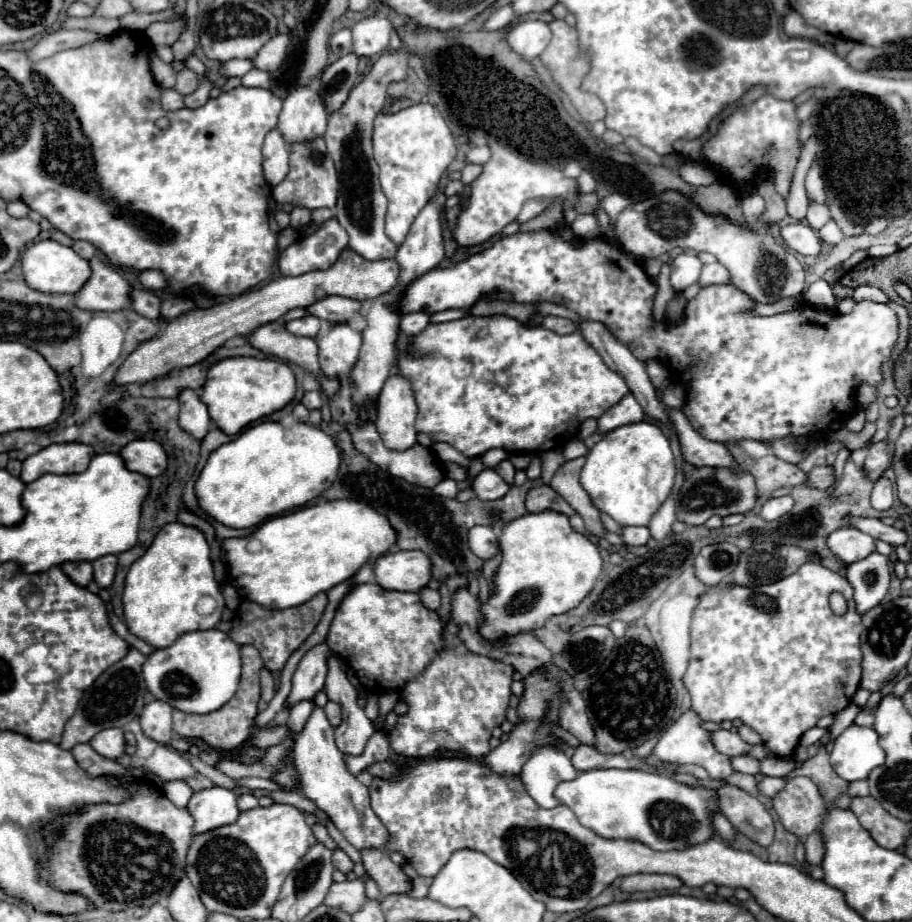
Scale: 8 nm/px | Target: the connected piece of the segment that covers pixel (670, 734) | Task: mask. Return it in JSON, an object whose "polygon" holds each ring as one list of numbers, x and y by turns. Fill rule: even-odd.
{"polygon":[[686,711,664,735,662,739,658,741,658,745,654,747,654,755,664,761,664,763,674,763,674,765,702,765,710,777,716,777,716,779,726,779,730,773,732,773,732,767,730,767,730,759,722,753,718,753,712,743,710,743,710,733,704,731,700,727,700,717,694,713,694,711]]}

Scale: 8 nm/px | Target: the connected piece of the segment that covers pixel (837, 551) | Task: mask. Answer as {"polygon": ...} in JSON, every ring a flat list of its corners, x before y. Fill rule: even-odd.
{"polygon":[[852,527,836,529,828,537,828,547,846,565,856,563,856,561,860,561,860,559,864,559,876,551,874,539,866,533,862,533,860,529,852,529]]}

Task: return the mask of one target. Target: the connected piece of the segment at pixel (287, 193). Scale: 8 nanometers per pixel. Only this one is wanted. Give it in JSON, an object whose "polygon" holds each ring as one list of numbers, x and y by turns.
{"polygon":[[316,137,312,141,298,141,290,143,290,171,286,179,272,189,274,199,278,203,292,203,292,205,302,205,308,209,320,209,336,207,336,197,338,197,338,177,336,177,336,167,332,157,328,157,326,143,322,137]]}

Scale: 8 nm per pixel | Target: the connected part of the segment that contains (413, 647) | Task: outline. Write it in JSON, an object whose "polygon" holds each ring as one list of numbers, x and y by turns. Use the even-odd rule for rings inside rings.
{"polygon":[[366,583,354,587,340,603,326,641,358,673,364,687,402,689,434,659,442,644,441,635,440,615,426,609,418,593,388,591,376,583]]}

